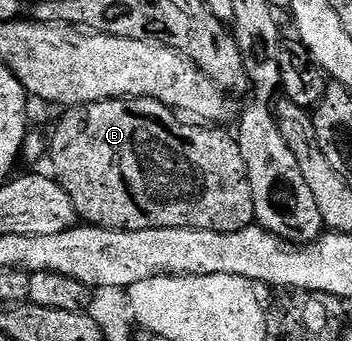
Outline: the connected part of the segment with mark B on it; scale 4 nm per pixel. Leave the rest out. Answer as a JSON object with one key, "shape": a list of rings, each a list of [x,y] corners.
{"shape":[[[126,98],[124,100],[104,100],[94,104],[79,104],[76,108],[68,109],[66,116],[57,124],[53,132],[53,140],[48,141],[47,156],[53,159],[52,175],[57,183],[67,190],[71,202],[77,207],[78,217],[86,225],[94,228],[114,228],[120,232],[134,232],[148,228],[198,228],[212,232],[238,232],[254,223],[255,202],[251,194],[251,182],[247,178],[247,166],[243,162],[243,150],[239,150],[236,139],[225,132],[220,132],[217,126],[198,126],[186,122],[173,109],[163,106],[154,100],[144,98]]]}

